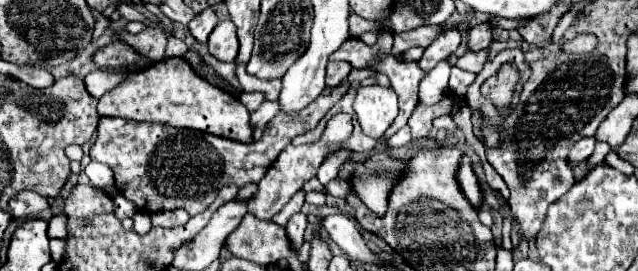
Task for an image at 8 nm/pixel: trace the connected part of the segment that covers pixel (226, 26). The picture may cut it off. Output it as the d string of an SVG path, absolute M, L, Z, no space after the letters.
M230 19L220 21L218 27L210 33L208 51L218 61L234 61L236 59L236 55L238 55L238 37L236 37L236 25Z

